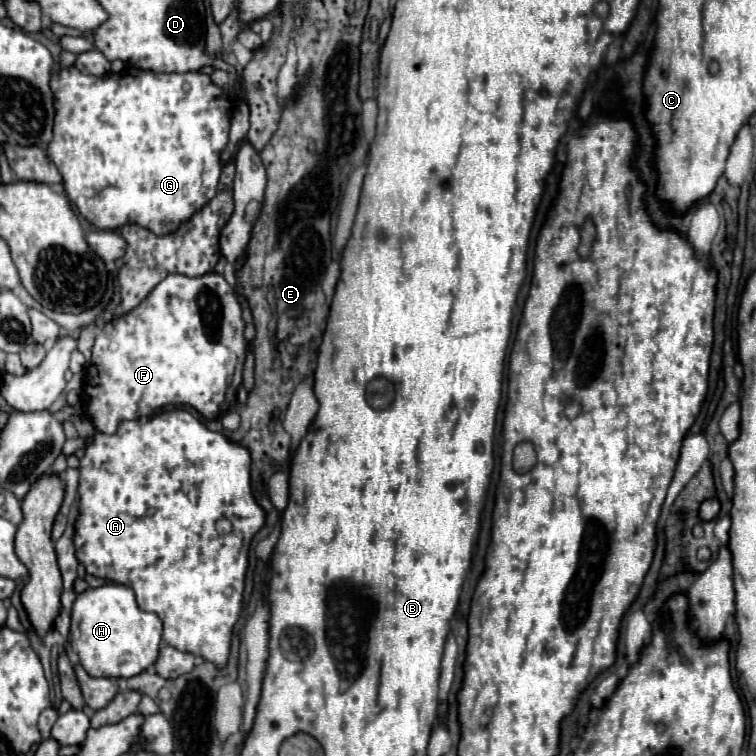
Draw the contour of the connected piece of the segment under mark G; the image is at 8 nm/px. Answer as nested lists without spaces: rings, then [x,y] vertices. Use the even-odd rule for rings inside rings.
[[[70,66],[50,78],[54,94],[54,136],[46,148],[56,164],[68,200],[100,230],[118,230],[124,224],[144,226],[158,236],[174,232],[216,196],[220,154],[228,144],[232,102],[230,96],[200,72],[166,74],[128,68],[120,74],[96,78]]]

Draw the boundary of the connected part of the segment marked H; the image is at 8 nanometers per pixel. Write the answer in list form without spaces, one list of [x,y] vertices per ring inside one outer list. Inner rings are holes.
[[[104,584],[84,590],[74,600],[68,639],[92,678],[130,678],[156,662],[162,644],[162,620],[142,612],[128,586]]]

